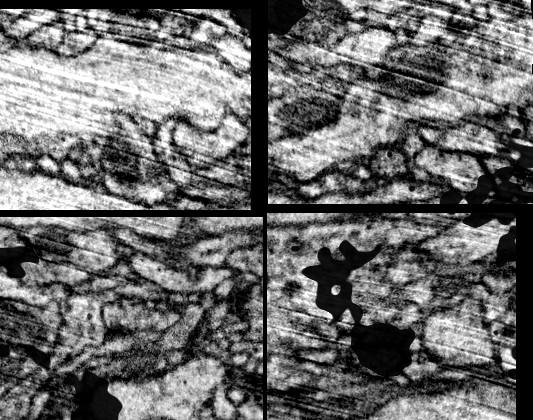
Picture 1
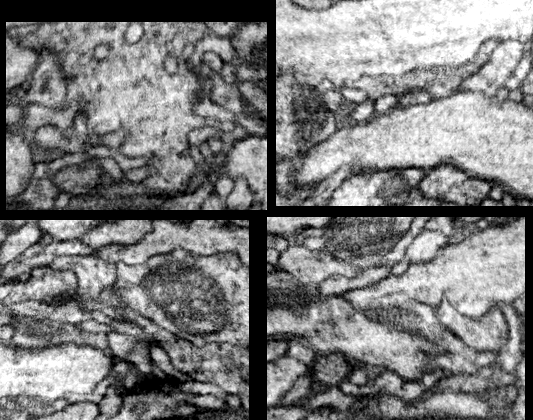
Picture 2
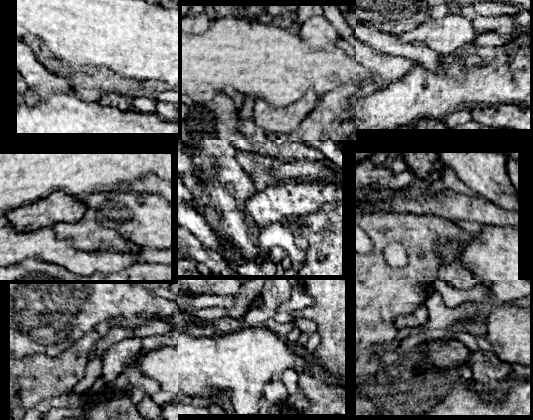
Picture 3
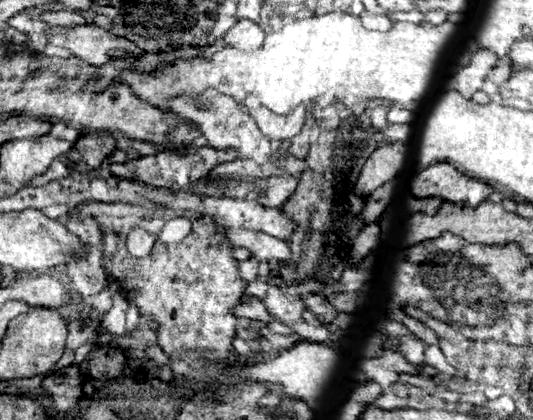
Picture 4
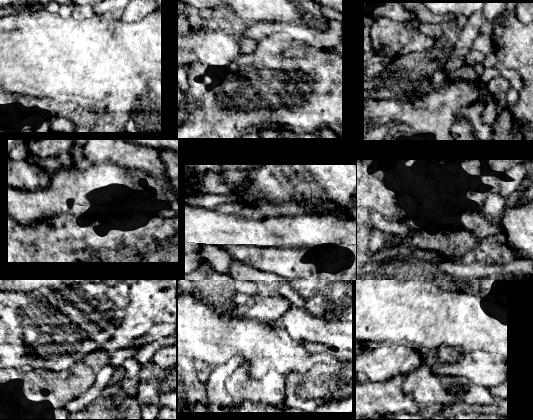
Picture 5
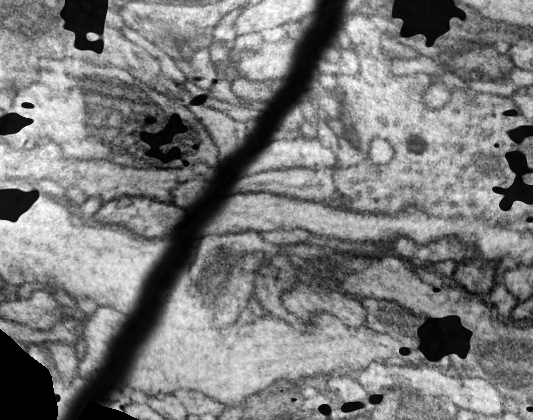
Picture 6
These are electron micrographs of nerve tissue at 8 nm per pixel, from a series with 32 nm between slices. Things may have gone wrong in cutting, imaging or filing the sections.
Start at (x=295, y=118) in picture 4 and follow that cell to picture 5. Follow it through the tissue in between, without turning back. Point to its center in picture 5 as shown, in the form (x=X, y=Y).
(x=271, y=391)

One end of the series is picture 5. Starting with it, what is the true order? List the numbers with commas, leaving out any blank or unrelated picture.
5, 6, 1, 2, 3, 4

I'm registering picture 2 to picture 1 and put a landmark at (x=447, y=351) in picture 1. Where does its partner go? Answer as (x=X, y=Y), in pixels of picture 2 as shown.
(x=11, y=182)

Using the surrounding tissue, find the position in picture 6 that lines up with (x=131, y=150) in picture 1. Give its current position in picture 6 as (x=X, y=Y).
(x=228, y=280)

